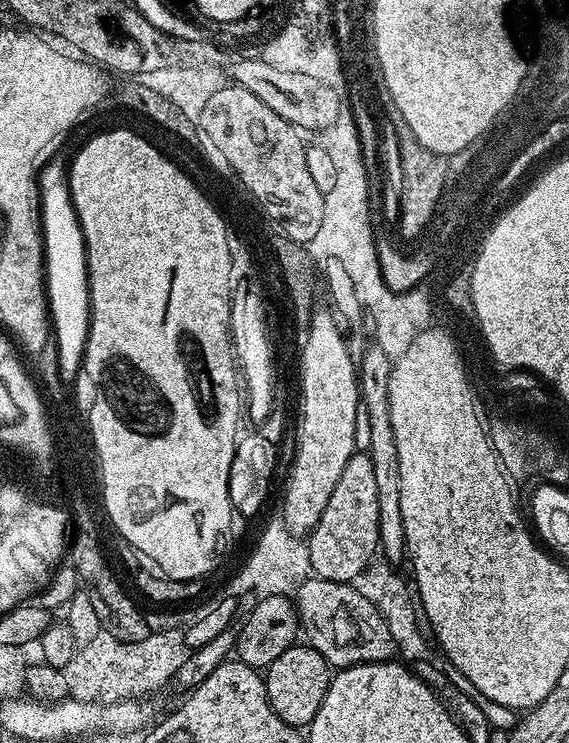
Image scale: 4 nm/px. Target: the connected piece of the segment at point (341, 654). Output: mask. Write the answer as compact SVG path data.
M311 576L294 590L294 603L305 641L326 658L329 667L339 670L395 657L396 643L390 628L374 604L363 597L355 585Z

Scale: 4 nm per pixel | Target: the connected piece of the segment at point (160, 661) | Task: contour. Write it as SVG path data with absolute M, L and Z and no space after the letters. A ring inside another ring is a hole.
M183 629L166 630L151 634L140 642L123 643L114 636L100 631L88 644L76 650L80 660L73 658L63 668L69 697L88 703L109 703L113 699L129 699L132 690L139 688L142 694L152 692L164 684L170 684L175 674L186 662L190 649L185 642Z

